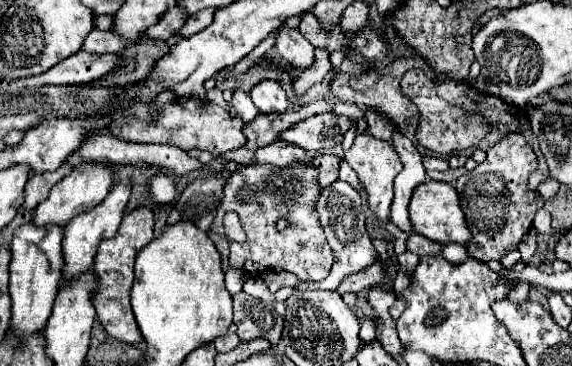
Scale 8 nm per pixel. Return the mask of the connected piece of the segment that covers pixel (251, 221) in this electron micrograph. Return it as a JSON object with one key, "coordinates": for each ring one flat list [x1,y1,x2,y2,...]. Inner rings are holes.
{"coordinates":[[259,162,237,166,225,182,225,196,217,208,215,222,211,224,213,232,225,234,225,212,233,210,241,218,247,240,243,244,229,242,229,266,241,268,251,276,259,276,259,272,267,268,277,268,295,274,301,282,323,280,331,270,333,252,317,218,317,194,321,194,321,186,313,164,309,164,309,174,303,174,303,162,293,162,293,166,265,166],[279,218,285,218,289,224,281,231,275,226]]}

